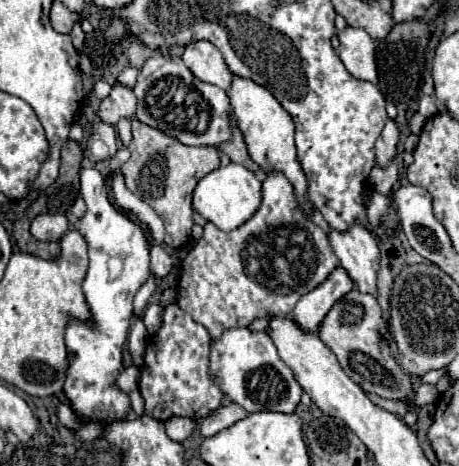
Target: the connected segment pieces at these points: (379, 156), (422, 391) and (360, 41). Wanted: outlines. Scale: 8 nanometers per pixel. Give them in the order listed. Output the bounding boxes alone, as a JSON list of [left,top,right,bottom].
[[375,120,399,168],[415,386,439,406],[337,26,375,84]]

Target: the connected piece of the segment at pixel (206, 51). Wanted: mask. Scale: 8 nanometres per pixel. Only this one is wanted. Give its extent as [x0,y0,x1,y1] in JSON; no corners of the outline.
[183,40,233,90]

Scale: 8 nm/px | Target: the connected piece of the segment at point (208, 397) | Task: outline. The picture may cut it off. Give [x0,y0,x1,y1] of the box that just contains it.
[139,304,223,420]

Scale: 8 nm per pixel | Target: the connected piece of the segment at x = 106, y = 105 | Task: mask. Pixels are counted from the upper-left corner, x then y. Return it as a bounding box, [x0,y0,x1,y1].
[99,84,135,126]

